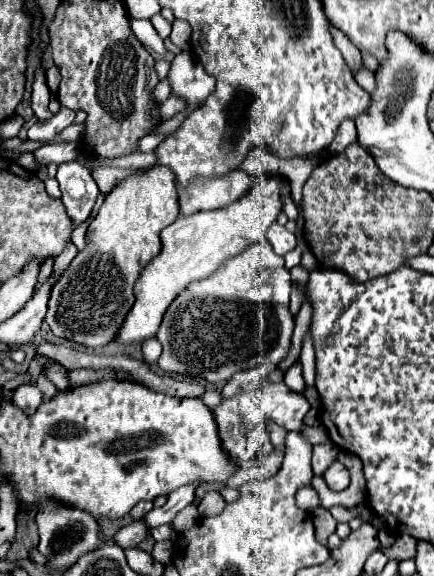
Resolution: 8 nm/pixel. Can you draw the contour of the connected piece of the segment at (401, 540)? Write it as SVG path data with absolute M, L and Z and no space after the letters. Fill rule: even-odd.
M403 534L403 536L397 536L397 540L395 540L395 544L393 546L389 546L389 548L383 548L381 546L381 550L383 550L383 554L389 558L389 560L407 560L407 558L413 558L413 548L417 546L417 540L413 538L413 536L407 536L407 534Z

